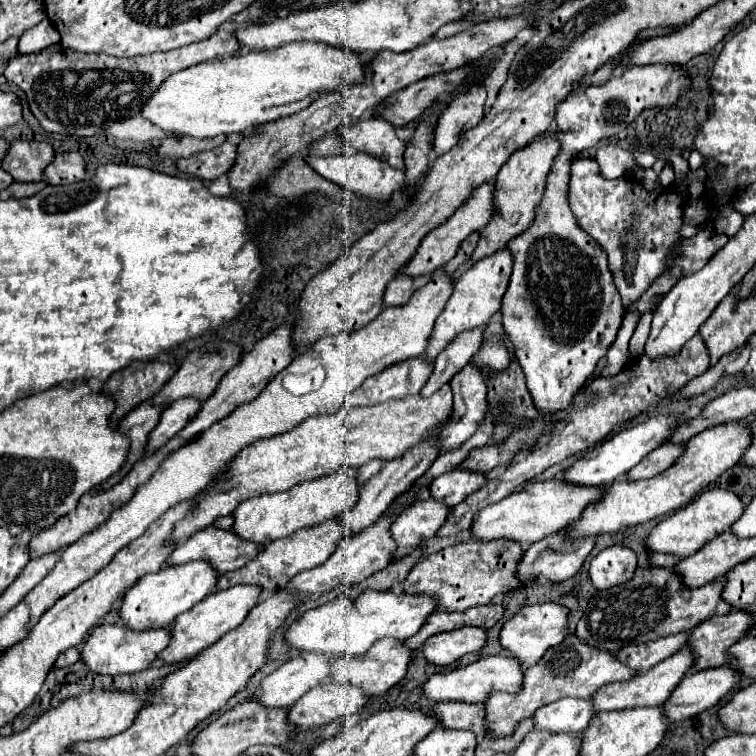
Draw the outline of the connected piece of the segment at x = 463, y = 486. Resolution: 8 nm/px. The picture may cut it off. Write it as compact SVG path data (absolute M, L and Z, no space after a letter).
M452 470L432 480L430 494L434 500L442 500L446 506L456 506L456 502L462 502L476 486L480 486L484 478L480 474L468 474L464 470Z

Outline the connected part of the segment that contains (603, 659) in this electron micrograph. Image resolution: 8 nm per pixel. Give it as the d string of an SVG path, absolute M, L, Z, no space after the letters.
M572 634L566 638L566 642L550 648L548 654L544 654L536 666L526 670L524 686L516 694L492 692L488 696L488 700L484 702L486 736L500 738L504 734L510 734L516 722L530 718L534 710L546 706L548 702L556 702L564 696L590 698L590 694L594 694L594 690L598 690L600 686L618 680L630 680L632 676L634 670L628 670L612 654L604 654L604 650L592 650L590 646L582 646L582 642Z

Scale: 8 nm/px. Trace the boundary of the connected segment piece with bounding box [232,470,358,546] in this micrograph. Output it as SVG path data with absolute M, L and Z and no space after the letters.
M340 470L340 474L324 476L306 484L298 484L288 492L276 494L262 494L252 500L244 500L234 512L234 528L236 536L244 542L252 542L258 546L266 546L272 540L284 538L296 530L318 526L326 520L336 518L356 502L358 498L358 484L356 484L356 470Z

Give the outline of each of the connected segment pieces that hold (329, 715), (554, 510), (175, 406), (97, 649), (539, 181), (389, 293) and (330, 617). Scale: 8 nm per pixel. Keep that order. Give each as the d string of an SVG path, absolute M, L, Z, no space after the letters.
M324 682L312 690L308 690L290 710L288 724L304 730L304 728L320 728L326 726L344 714L350 716L358 712L366 704L368 696L356 686L340 686L334 682Z
M556 478L544 482L530 482L520 492L514 492L508 498L482 508L478 512L478 518L470 526L470 534L474 540L482 540L482 542L492 542L498 538L514 540L526 550L532 542L538 542L550 534L564 530L564 526L568 526L568 522L574 522L582 514L584 506L588 506L588 502L592 502L602 492L604 492L602 486L584 490L584 486L578 488L564 486Z
M180 398L180 400L172 402L168 406L168 410L164 410L156 430L152 430L152 436L146 446L146 454L156 450L156 446L160 446L164 440L168 442L168 438L172 438L172 434L180 432L192 418L198 416L200 408L202 408L202 402L196 398Z
M102 624L94 628L88 642L82 648L82 662L96 674L132 674L148 668L158 652L162 652L170 642L168 630L146 630L144 634L134 634L132 630L124 630L118 624Z
M548 130L542 140L534 140L528 146L516 150L508 158L508 162L502 166L500 174L496 176L496 186L498 186L498 190L494 194L496 214L492 216L488 226L480 232L480 242L472 254L472 258L468 260L468 264L464 264L464 268L472 266L480 258L486 258L488 254L494 254L500 248L504 248L508 244L508 240L512 240L514 236L528 230L528 226L534 222L536 208L542 204L542 198L544 198L548 174L552 172L556 156L560 154L560 138L558 136L560 136L558 130Z
M398 274L398 276L386 286L386 292L384 292L384 308L406 304L406 302L412 298L412 294L414 294L418 288L422 288L422 284L426 284L428 280L430 280L430 276L410 278L410 276Z
M366 590L354 600L346 596L338 596L332 602L306 610L286 632L284 642L286 646L300 650L300 652L316 652L328 658L348 656L358 658L368 652L368 648L382 640L406 640L414 636L422 624L426 622L428 614L434 610L434 600L424 596L408 596L408 594L392 594L392 592L376 592Z

